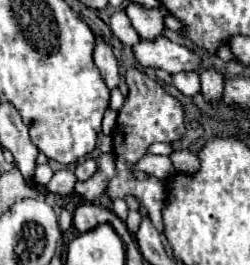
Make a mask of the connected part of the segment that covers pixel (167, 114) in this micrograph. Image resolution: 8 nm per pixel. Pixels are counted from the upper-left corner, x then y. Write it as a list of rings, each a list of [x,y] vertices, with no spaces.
[[[137,67],[129,68],[125,74],[128,84],[128,94],[124,106],[118,112],[116,120],[116,130],[114,130],[114,156],[116,156],[116,176],[108,182],[106,194],[110,200],[114,198],[126,198],[134,196],[150,214],[150,220],[154,228],[162,234],[164,232],[164,222],[162,222],[162,204],[166,202],[166,192],[156,178],[148,180],[136,180],[134,178],[134,164],[148,154],[148,148],[154,142],[176,142],[184,136],[186,126],[184,126],[184,106],[180,100],[170,96],[162,85],[149,78]]]

